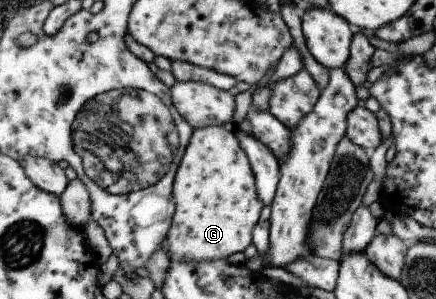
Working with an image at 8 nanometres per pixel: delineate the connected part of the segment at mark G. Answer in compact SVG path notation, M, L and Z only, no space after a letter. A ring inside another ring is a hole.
M216 124L208 128L195 129L177 174L174 194L177 213L174 226L163 244L172 260L202 262L227 259L236 252L244 252L250 244L254 244L254 233L261 222L266 204L257 187L257 173L253 162L245 147L241 145L235 127Z

